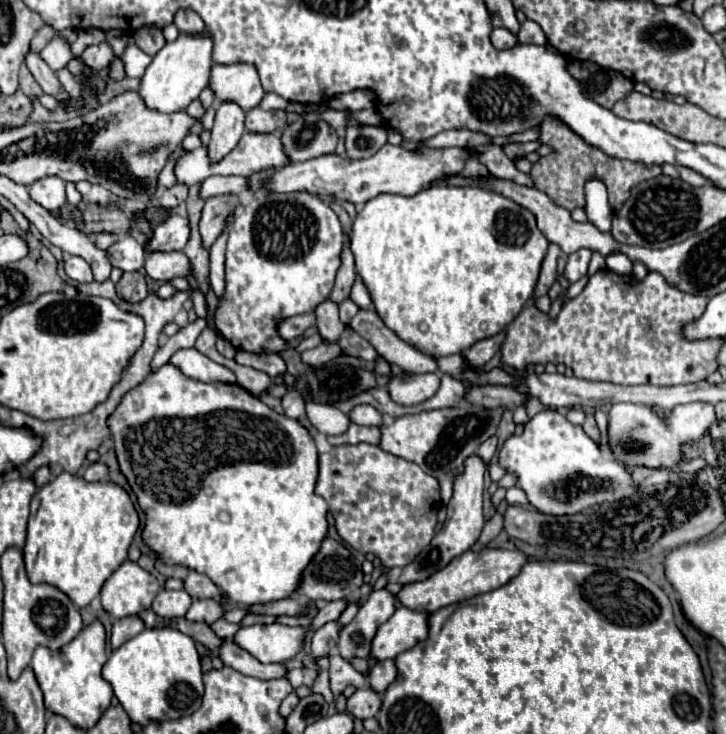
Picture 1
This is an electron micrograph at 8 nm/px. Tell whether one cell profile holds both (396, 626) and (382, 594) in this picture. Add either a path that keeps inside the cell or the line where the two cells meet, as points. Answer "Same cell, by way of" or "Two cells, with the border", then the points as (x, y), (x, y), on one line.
Two cells, with the border (369, 659), (371, 643), (377, 629), (392, 617), (396, 608)

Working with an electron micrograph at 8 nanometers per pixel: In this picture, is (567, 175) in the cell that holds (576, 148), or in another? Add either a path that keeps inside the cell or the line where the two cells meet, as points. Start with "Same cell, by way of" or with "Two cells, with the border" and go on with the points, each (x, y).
Same cell, by way of (569, 162)

